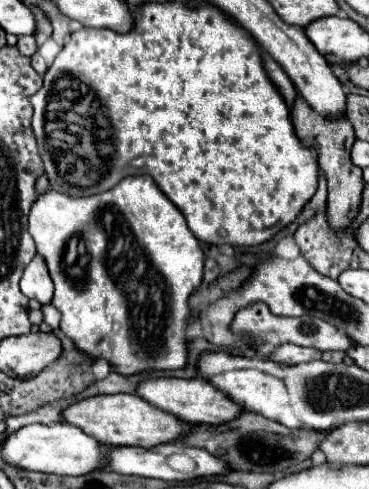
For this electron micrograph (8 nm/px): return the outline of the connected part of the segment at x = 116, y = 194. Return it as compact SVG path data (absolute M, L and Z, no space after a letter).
M127 176L117 188L89 198L71 198L49 190L33 202L29 234L55 284L53 306L61 312L59 328L73 340L79 352L93 360L107 360L121 376L187 366L189 338L185 332L191 322L189 298L203 282L205 256L177 206L161 196L161 190L149 176Z

